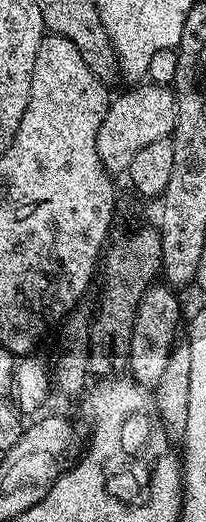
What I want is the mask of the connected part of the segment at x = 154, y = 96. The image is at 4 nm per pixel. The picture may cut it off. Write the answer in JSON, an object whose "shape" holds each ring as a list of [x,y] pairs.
{"shape":[[[146,81],[135,87],[138,87],[135,91],[126,91],[123,95],[115,94],[111,98],[110,108],[108,113],[104,113],[104,121],[100,121],[96,137],[100,161],[114,177],[128,171],[138,150],[154,141],[170,139],[176,125],[178,101],[169,86]]]}

